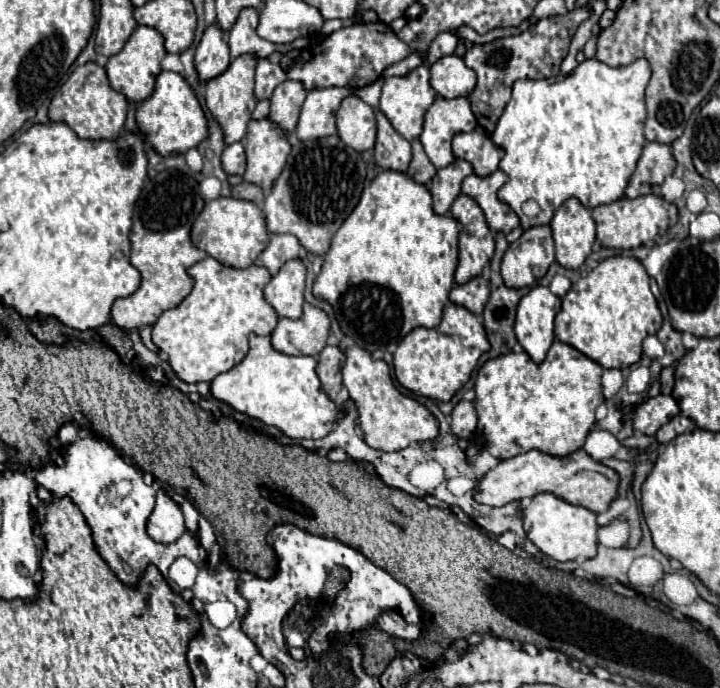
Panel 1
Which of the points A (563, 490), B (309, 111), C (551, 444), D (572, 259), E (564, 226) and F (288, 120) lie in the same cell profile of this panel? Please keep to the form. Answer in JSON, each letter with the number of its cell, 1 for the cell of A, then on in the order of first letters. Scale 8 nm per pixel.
{"A":1,"B":2,"C":3,"D":4,"E":4,"F":5}

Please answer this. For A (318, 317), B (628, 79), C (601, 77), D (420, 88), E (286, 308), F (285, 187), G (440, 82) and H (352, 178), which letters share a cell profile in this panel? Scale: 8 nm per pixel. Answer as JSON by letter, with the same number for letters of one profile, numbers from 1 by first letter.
{"A":1,"B":2,"C":2,"D":3,"E":4,"F":5,"G":6,"H":5}

